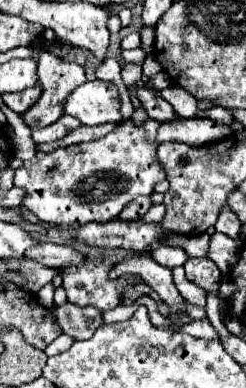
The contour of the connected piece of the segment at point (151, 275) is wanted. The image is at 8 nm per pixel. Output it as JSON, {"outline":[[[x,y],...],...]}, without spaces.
{"outline":[[[135,255],[133,259],[125,259],[123,263],[119,263],[109,273],[111,279],[117,279],[121,275],[137,275],[153,291],[157,291],[161,301],[171,309],[171,313],[167,315],[171,319],[171,323],[177,323],[177,321],[179,323],[189,323],[191,317],[187,315],[187,311],[183,307],[183,297],[175,289],[175,283],[173,283],[173,277],[171,277],[171,269],[155,263],[149,255]]]}

